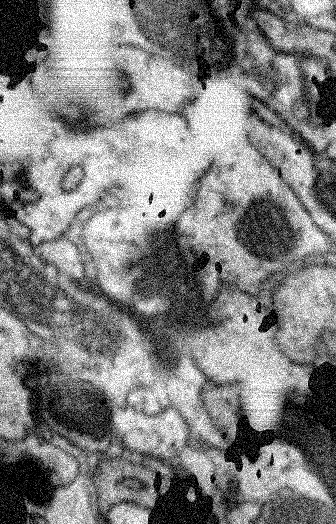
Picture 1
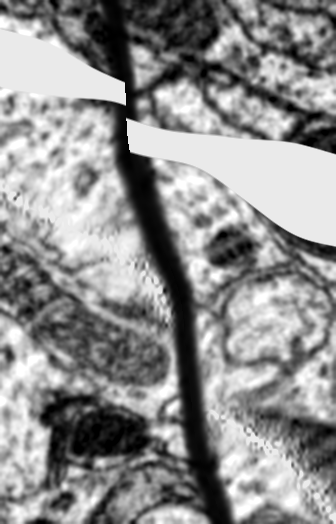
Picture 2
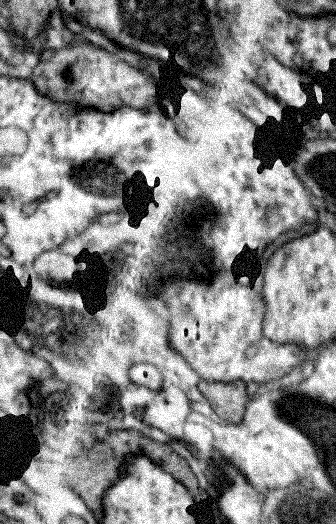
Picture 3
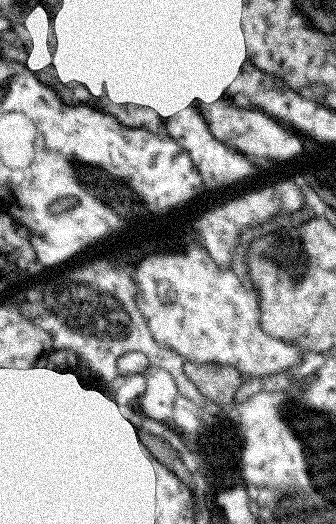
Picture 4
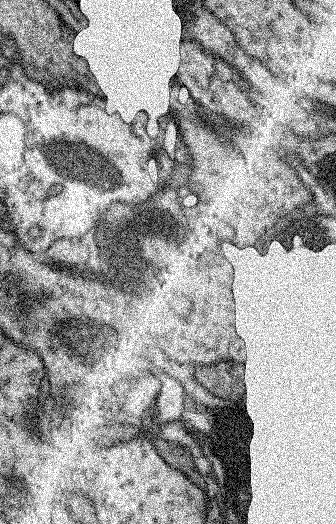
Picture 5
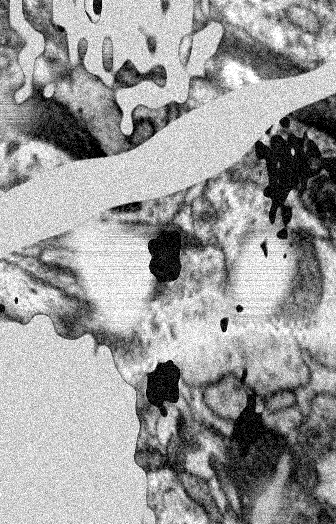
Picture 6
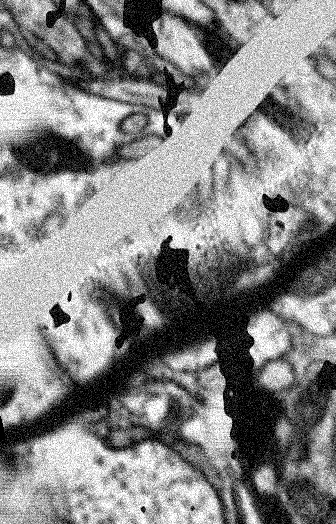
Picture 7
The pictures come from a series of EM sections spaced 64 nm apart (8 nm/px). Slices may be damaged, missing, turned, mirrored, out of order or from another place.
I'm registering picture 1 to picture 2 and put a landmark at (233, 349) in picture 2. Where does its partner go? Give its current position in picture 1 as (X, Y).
(285, 345)

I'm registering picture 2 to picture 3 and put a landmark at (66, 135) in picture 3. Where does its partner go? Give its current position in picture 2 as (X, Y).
(89, 113)

